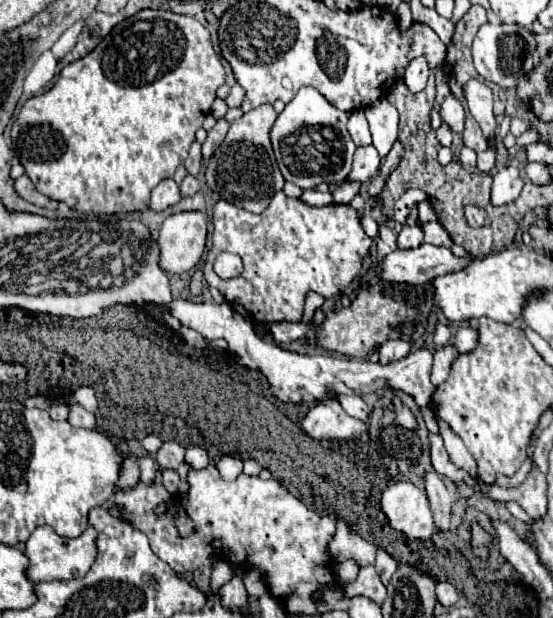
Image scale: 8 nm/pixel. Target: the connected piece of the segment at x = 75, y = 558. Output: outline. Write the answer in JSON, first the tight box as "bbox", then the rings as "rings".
{"bbox":[25,526,95,582],"rings":[[[39,526],[31,532],[25,542],[25,556],[29,558],[27,578],[31,582],[51,582],[51,580],[71,580],[87,574],[91,564],[95,562],[95,528],[87,526],[87,530],[79,538],[63,538],[51,530],[51,526]]]}

